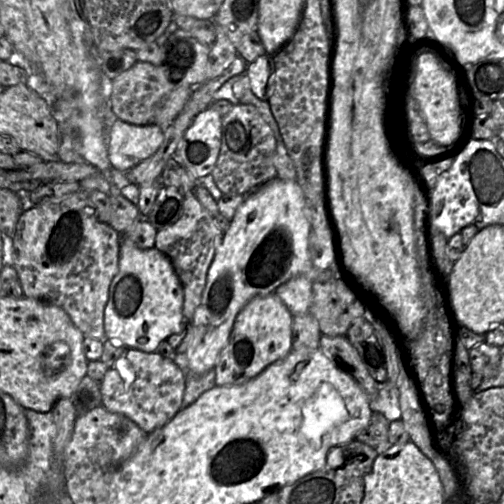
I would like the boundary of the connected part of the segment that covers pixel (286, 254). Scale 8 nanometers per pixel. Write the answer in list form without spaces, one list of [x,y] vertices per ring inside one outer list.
[[[275,178],[237,208],[216,248],[201,301],[185,327],[186,336],[176,350],[174,362],[185,375],[202,376],[214,368],[236,317],[252,298],[274,293],[281,284],[314,268],[309,251],[312,227],[305,206],[297,181]]]

